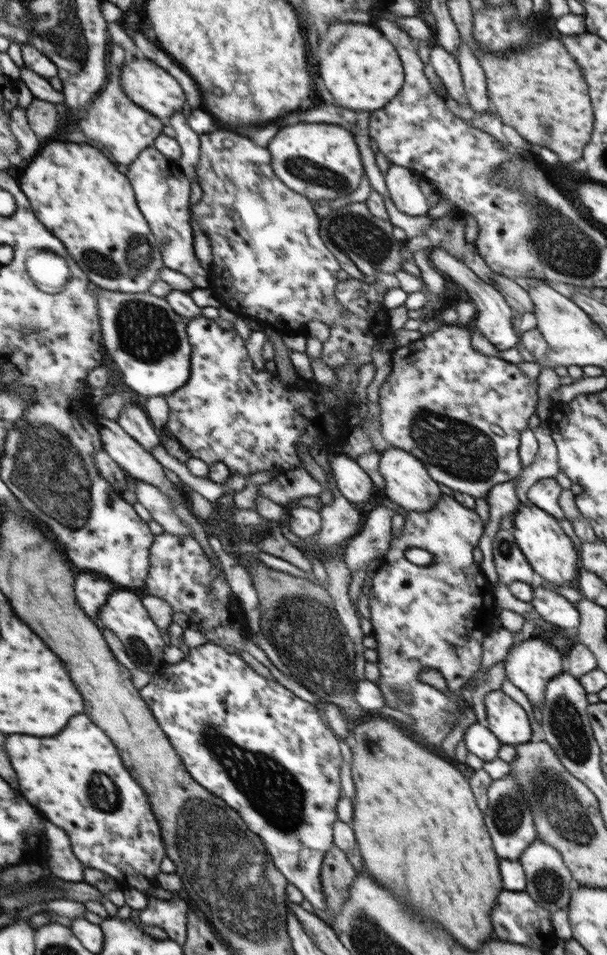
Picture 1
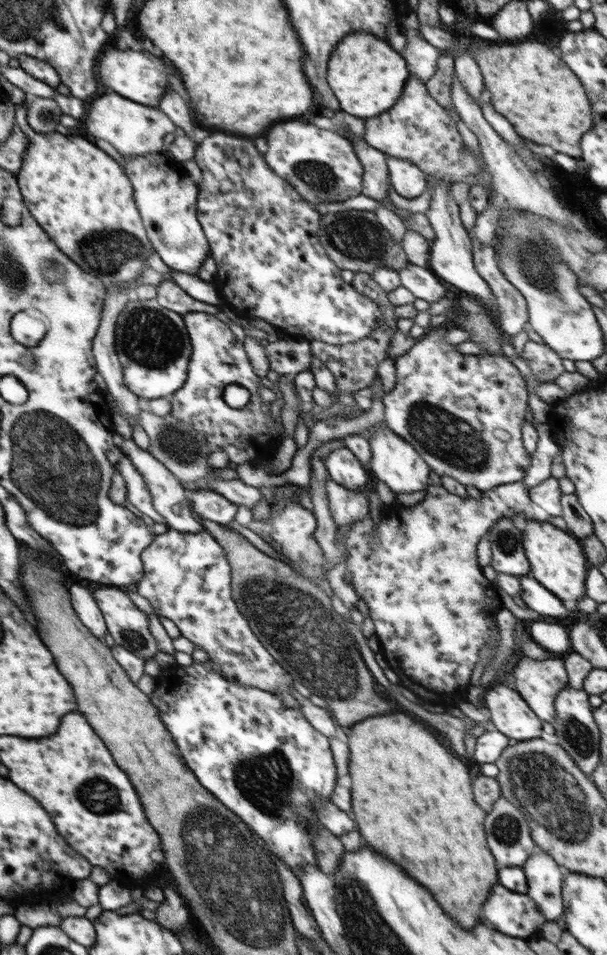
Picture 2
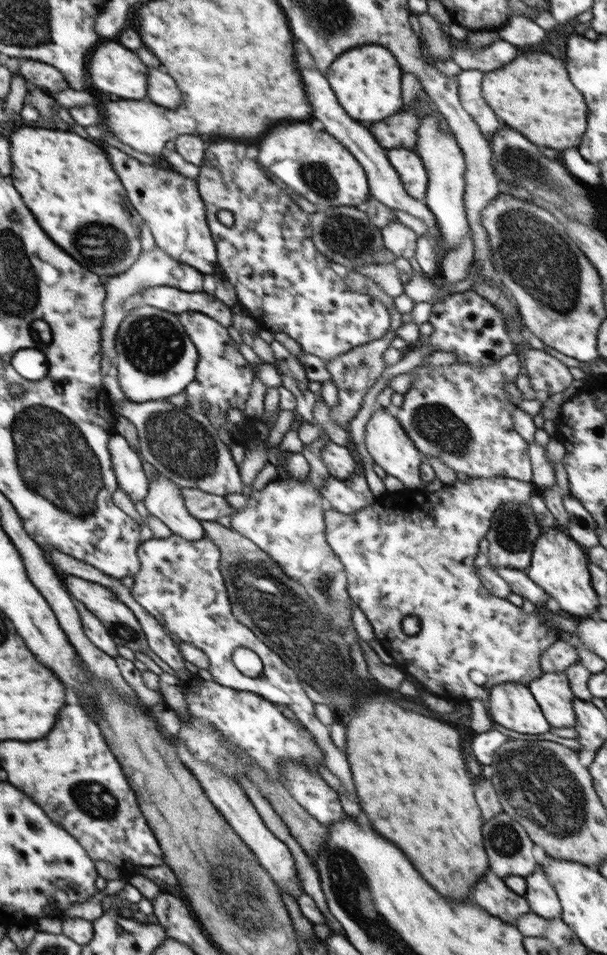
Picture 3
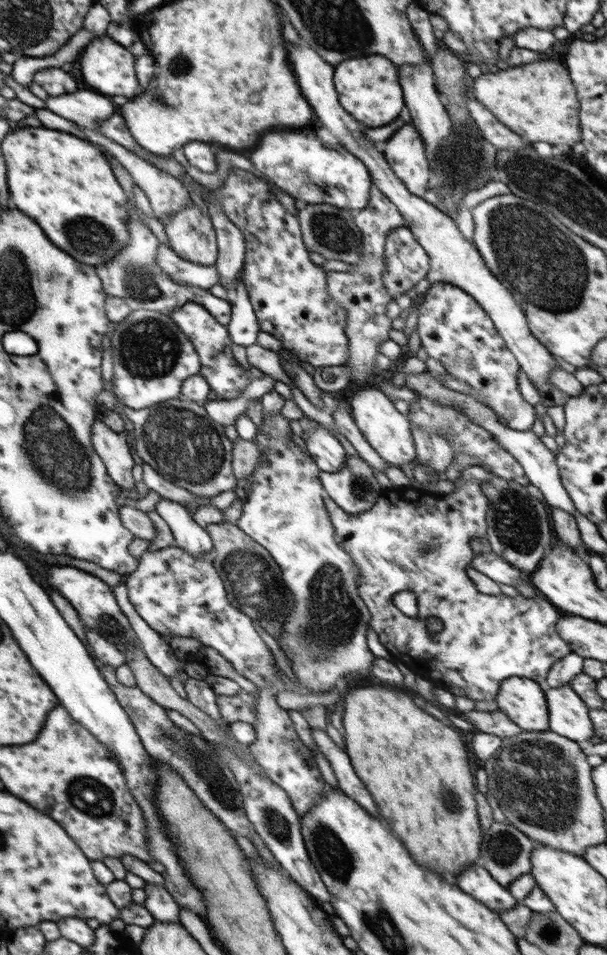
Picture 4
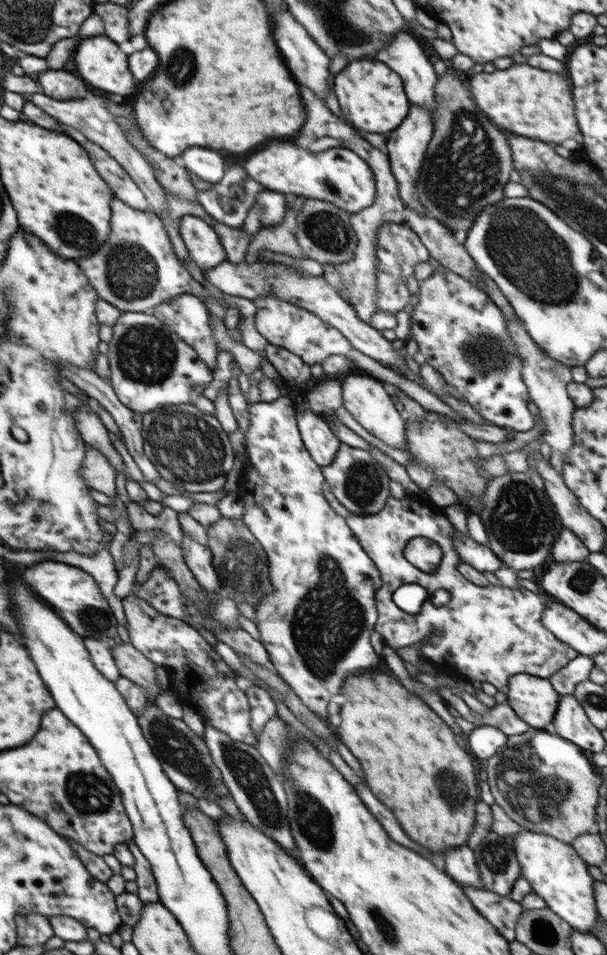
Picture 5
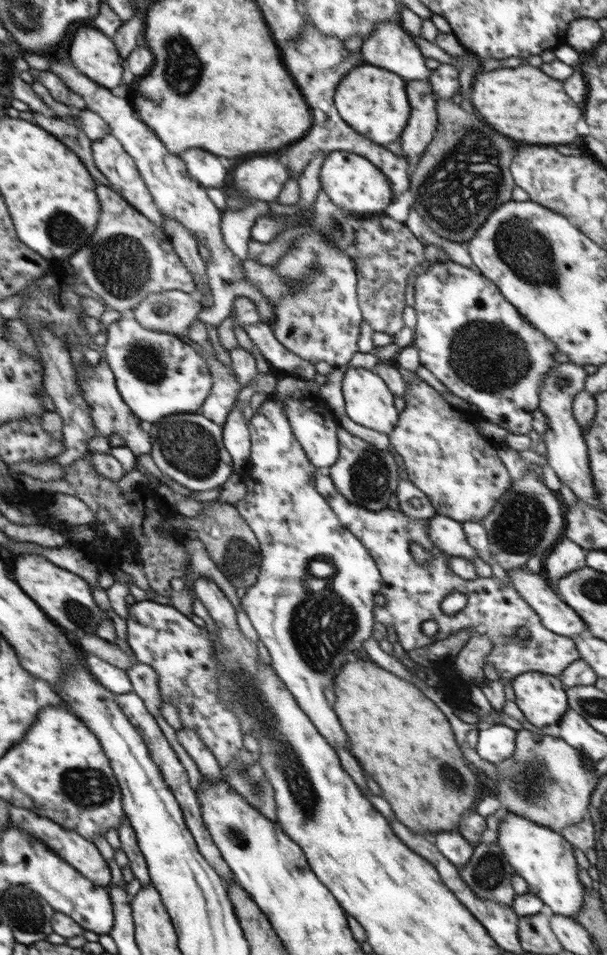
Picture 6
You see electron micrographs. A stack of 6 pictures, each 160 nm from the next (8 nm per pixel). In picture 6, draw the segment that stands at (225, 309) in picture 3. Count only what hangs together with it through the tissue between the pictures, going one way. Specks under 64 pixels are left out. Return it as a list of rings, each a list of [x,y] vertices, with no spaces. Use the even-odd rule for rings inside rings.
[[[96,186],[100,214],[90,242],[68,259],[74,273],[88,285],[107,307],[129,315],[148,296],[177,290],[195,294],[192,273],[181,263],[170,237],[110,187]]]

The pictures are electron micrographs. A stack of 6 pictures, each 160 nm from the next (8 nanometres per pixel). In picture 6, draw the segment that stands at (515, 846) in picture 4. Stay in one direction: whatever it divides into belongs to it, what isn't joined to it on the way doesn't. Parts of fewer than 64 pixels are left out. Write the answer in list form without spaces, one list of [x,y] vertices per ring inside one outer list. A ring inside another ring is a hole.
[[[497,843],[474,844],[473,855],[459,873],[480,898],[511,906],[517,895],[511,883],[515,870]]]

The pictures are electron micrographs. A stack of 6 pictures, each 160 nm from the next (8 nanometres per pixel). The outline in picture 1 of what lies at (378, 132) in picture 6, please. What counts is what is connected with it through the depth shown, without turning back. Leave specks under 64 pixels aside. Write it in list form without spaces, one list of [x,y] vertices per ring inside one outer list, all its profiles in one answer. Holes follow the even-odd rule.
[[[352,22],[328,26],[324,38],[318,40],[312,56],[318,62],[318,72],[322,80],[326,80],[326,88],[338,106],[371,114],[384,108],[402,88],[404,72],[400,56],[382,34],[374,24]]]

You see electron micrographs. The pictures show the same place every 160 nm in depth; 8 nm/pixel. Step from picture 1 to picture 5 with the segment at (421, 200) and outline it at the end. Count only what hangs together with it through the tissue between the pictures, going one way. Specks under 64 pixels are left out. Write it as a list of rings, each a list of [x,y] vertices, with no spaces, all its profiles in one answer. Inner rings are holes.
[[[411,105],[408,116],[404,119],[404,122],[400,124],[398,128],[395,128],[389,133],[386,138],[388,147],[388,156],[392,167],[392,174],[396,178],[398,184],[398,191],[400,198],[402,199],[405,206],[413,208],[420,214],[426,213],[425,208],[420,204],[418,200],[418,192],[416,184],[420,181],[420,174],[422,163],[425,157],[426,149],[428,148],[429,142],[433,137],[433,124],[430,120],[430,112],[420,108],[420,105]]]

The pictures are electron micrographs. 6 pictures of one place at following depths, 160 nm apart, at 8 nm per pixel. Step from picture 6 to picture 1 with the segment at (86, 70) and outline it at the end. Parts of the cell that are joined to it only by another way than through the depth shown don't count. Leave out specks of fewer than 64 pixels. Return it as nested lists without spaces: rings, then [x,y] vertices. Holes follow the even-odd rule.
[[[146,58],[126,62],[122,66],[122,72],[120,72],[118,78],[120,87],[131,102],[140,106],[144,111],[150,112],[161,121],[167,122],[174,112],[183,111],[183,106],[187,100],[187,98],[184,98],[183,89],[166,70],[162,70],[154,62],[150,62]]]

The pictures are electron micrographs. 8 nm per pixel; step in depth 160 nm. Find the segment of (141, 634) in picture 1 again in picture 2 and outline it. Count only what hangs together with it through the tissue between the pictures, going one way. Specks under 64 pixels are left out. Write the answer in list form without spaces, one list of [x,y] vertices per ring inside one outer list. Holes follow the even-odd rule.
[[[98,588],[98,590],[92,590],[92,595],[105,618],[107,633],[113,636],[115,644],[123,646],[144,660],[152,659],[157,654],[159,648],[156,639],[149,631],[148,615],[133,604],[123,588]]]

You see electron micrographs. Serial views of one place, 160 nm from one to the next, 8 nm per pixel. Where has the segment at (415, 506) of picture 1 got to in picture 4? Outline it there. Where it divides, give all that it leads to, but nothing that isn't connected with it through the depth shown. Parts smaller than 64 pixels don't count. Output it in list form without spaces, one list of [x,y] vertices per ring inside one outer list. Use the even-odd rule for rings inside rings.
[[[372,385],[356,389],[353,393],[350,398],[352,418],[370,446],[390,465],[398,468],[415,460],[417,454],[411,431],[412,422],[407,418],[408,416],[404,416],[394,407],[393,399],[384,394],[383,390],[375,389]]]

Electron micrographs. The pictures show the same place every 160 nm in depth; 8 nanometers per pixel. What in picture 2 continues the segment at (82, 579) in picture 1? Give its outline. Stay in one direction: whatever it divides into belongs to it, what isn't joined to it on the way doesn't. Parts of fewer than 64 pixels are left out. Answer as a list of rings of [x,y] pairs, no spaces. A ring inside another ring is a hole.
[[[72,584],[70,588],[70,599],[73,609],[76,611],[82,624],[101,642],[107,634],[107,626],[102,611],[99,609],[92,590],[87,588],[87,584]]]

